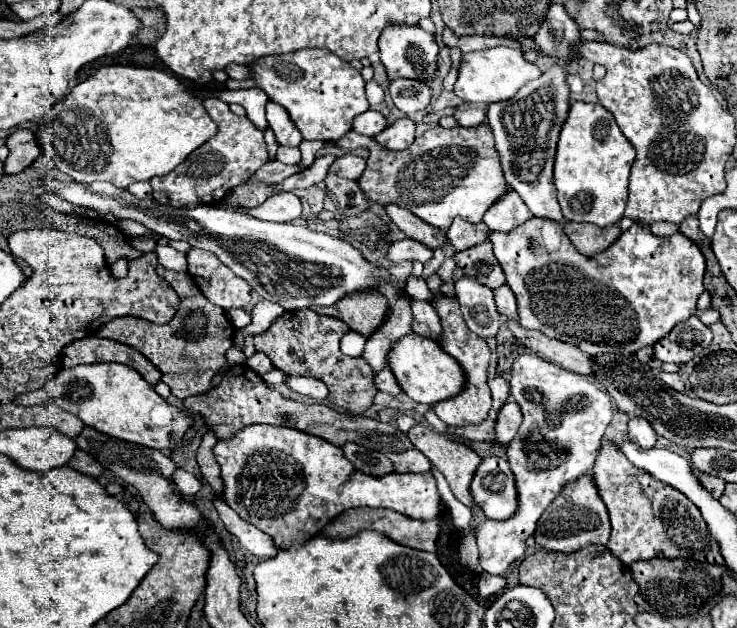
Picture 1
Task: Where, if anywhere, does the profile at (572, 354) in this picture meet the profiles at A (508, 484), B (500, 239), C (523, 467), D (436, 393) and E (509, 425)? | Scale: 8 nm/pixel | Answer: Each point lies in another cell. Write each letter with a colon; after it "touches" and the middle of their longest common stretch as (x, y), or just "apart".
A: apart
B: touches (554, 337)
C: touches (557, 364)
D: apart
E: apart

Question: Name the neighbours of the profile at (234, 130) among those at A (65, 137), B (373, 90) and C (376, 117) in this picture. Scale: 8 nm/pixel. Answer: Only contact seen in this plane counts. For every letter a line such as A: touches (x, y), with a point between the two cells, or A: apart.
A: touches (196, 147)
B: apart
C: apart

